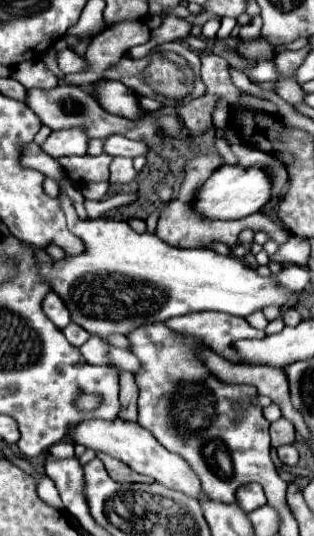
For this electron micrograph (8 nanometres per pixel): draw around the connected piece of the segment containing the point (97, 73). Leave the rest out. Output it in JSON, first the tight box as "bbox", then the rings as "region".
{"bbox":[66,21,150,85],"region":[[[120,21],[96,35],[86,49],[86,69],[66,77],[70,85],[92,85],[104,79],[104,71],[114,67],[130,47],[146,43],[150,27],[144,21]]]}

